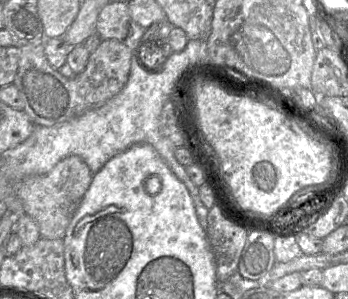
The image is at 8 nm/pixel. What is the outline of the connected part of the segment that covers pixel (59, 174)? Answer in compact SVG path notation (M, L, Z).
M71 155L57 163L49 173L30 177L16 184L16 196L21 201L24 212L38 225L41 238L63 240L92 177L93 173L85 161L79 156Z

